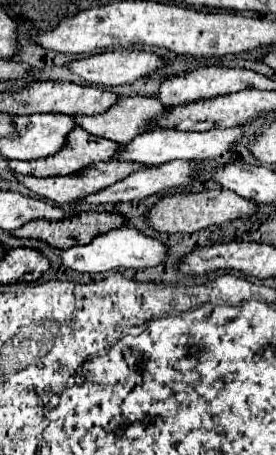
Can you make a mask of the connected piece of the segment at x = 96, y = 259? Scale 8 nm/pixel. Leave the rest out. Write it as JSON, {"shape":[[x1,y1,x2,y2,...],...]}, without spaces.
{"shape":[[132,227,110,229,108,233,96,235,88,245,76,245,60,251,60,263,78,273,108,273,118,267,132,267,132,269,156,267,164,263,164,257,166,257,166,245,162,245,158,239,146,237,144,233]]}

